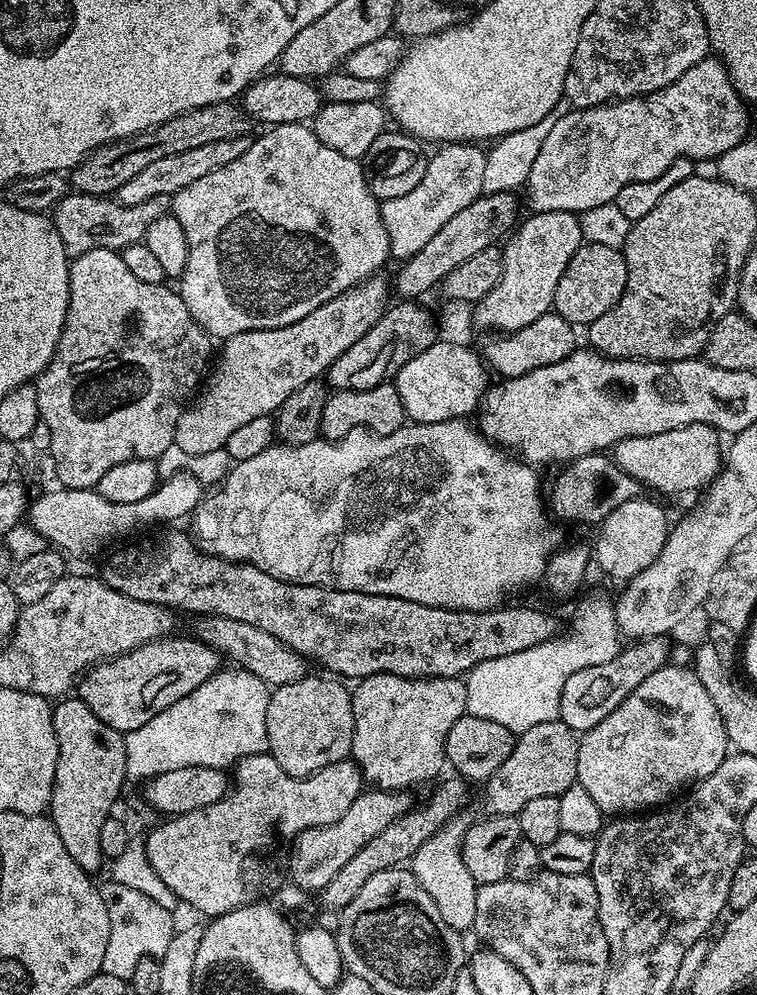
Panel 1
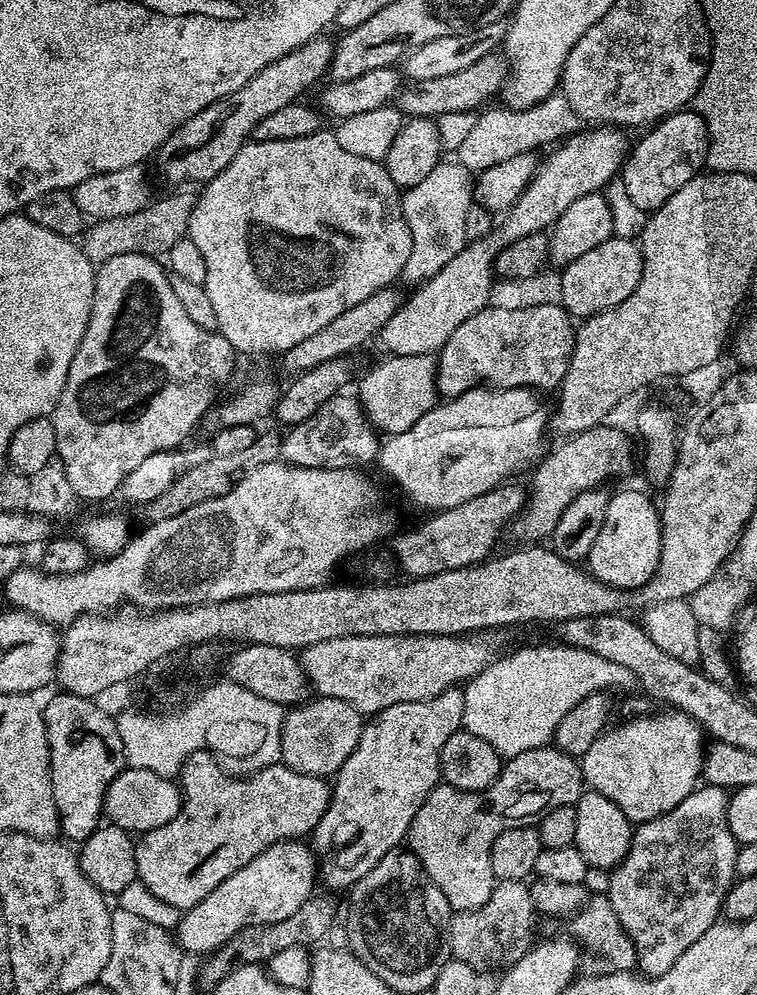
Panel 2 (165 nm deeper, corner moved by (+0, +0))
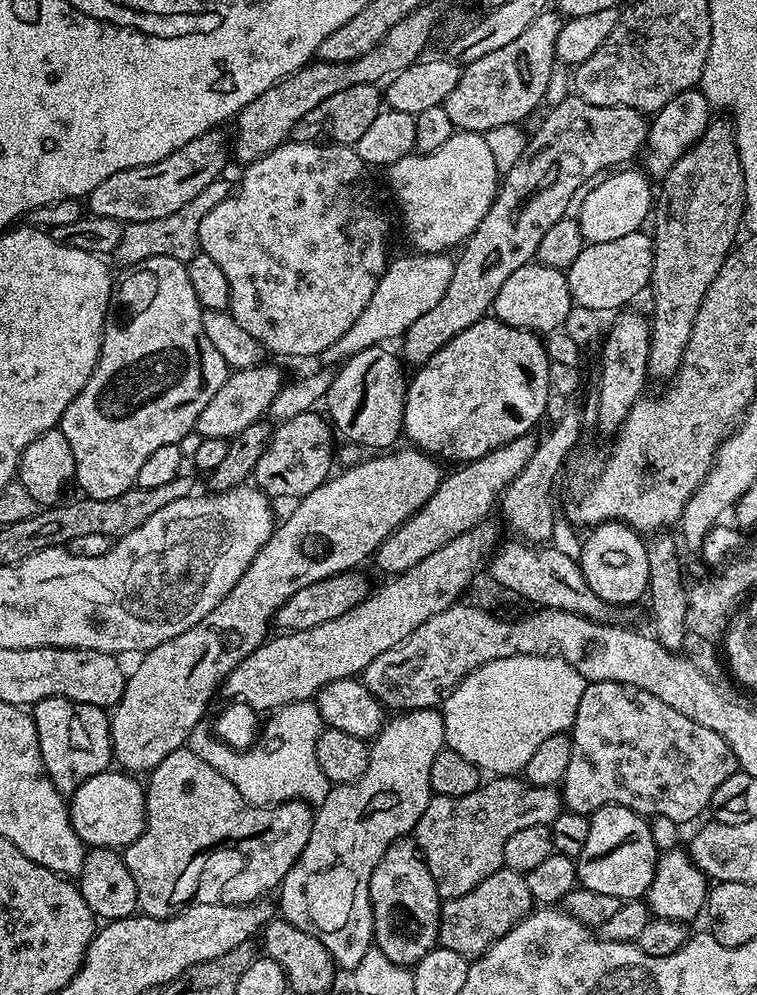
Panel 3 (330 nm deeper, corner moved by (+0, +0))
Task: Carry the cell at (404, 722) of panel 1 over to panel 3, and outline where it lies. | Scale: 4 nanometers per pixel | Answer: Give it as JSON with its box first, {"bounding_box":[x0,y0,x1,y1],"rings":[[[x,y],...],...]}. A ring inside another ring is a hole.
{"bounding_box":[278,708,446,970],"rings":[[[413,708],[393,716],[396,717],[393,720],[391,717],[371,741],[366,774],[349,784],[329,787],[326,798],[315,809],[312,817],[310,842],[306,842],[306,850],[302,850],[278,889],[279,915],[298,926],[298,930],[314,934],[314,938],[326,946],[332,961],[340,970],[355,970],[358,962],[362,962],[366,950],[373,947],[374,918],[368,885],[372,871],[395,840],[407,837],[415,829],[418,818],[422,818],[422,810],[426,810],[434,795],[430,786],[430,766],[446,746],[443,711],[436,708]]]}

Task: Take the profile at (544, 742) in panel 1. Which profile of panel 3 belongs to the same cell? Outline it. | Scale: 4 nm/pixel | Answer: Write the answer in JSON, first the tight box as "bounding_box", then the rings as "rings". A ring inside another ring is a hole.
{"bounding_box":[414,775,562,901],"rings":[[[515,775],[492,778],[470,794],[433,795],[422,810],[414,829],[414,839],[436,883],[441,901],[470,894],[482,878],[490,878],[504,867],[504,847],[510,834],[526,826],[552,825],[562,810],[562,796],[555,787],[534,786]]]}

